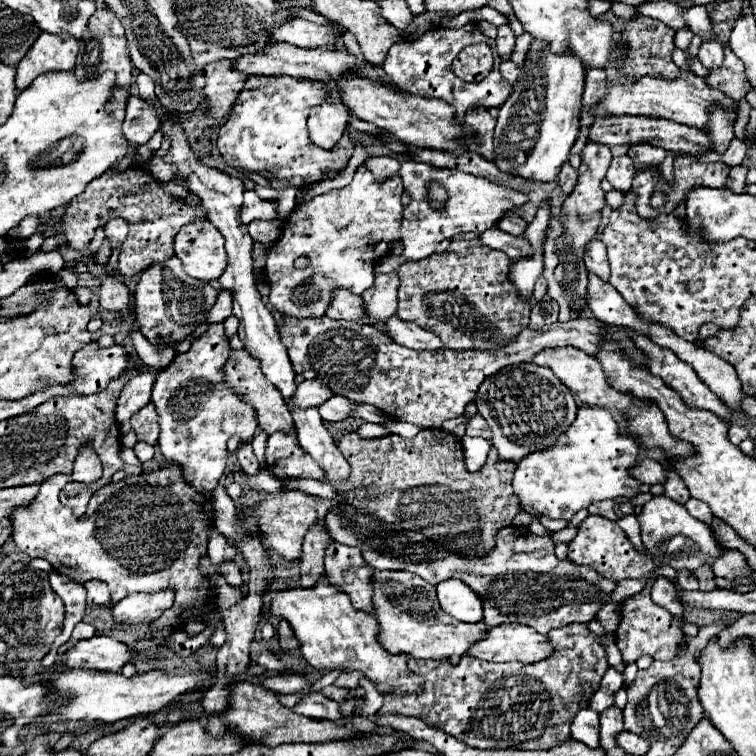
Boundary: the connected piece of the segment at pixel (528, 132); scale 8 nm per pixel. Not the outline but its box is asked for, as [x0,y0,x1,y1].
[495,42,585,182]

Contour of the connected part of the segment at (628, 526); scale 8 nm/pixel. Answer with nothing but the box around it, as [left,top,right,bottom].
[617,514,649,554]

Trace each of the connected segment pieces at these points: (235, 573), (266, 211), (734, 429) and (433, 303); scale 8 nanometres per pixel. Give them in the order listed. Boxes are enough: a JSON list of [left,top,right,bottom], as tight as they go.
[[219,560,241,586],[241,190,279,224],[729,424,749,444],[395,233,523,350]]

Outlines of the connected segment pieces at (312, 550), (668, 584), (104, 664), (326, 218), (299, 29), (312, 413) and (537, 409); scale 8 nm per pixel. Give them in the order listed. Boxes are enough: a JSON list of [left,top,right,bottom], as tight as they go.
[[299,526,331,586],[651,576,683,620],[61,636,131,672],[265,166,403,318],[271,18,335,48],[291,408,349,482],[475,362,577,462]]

